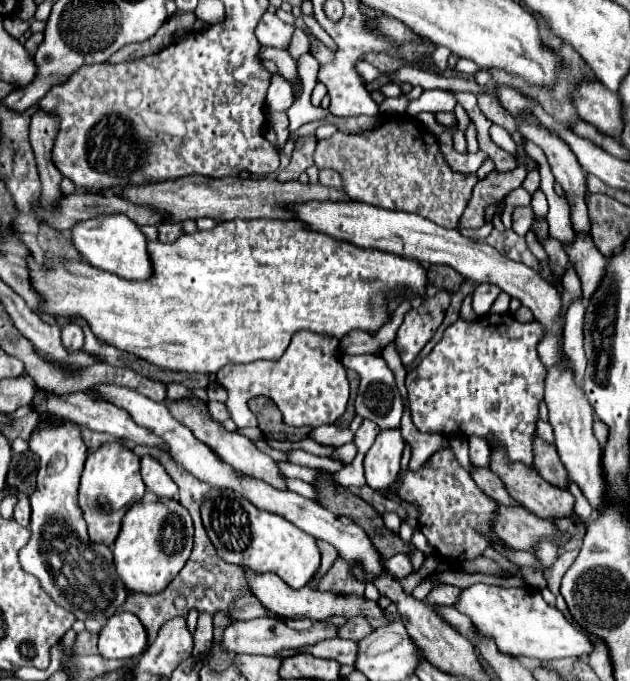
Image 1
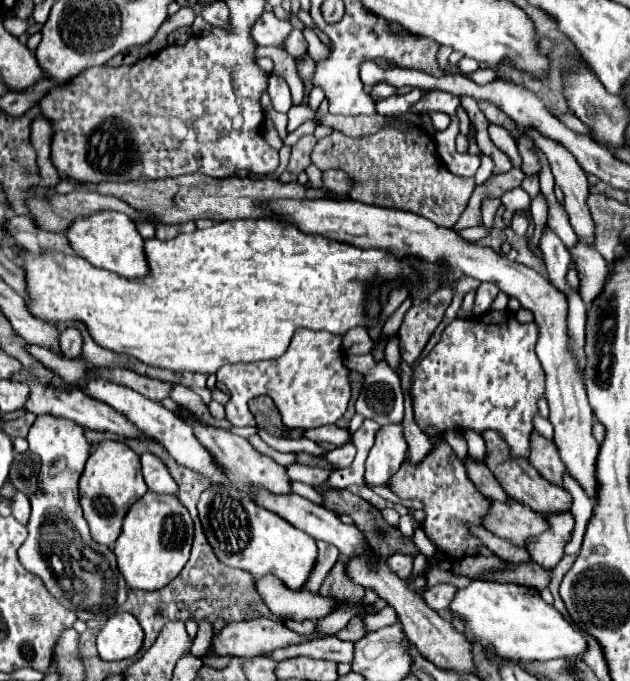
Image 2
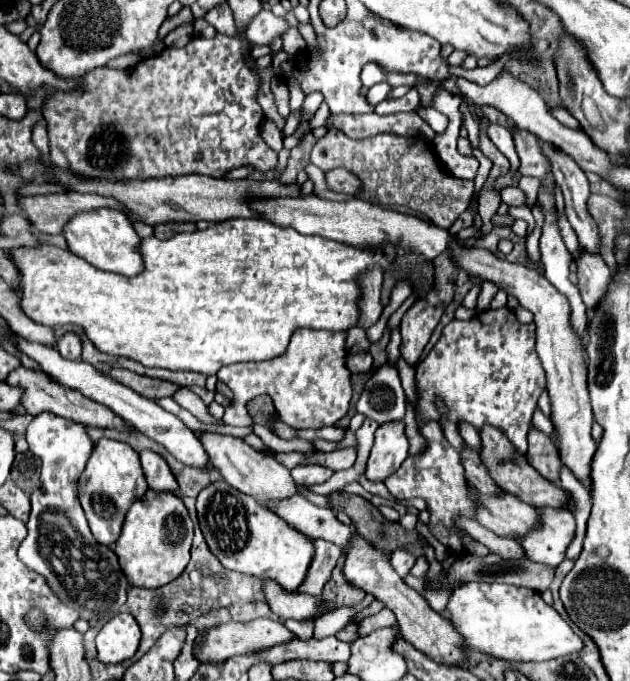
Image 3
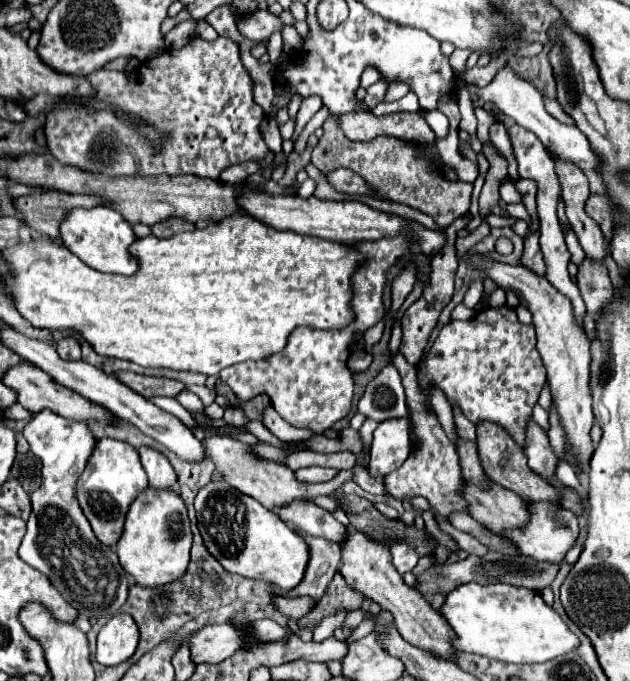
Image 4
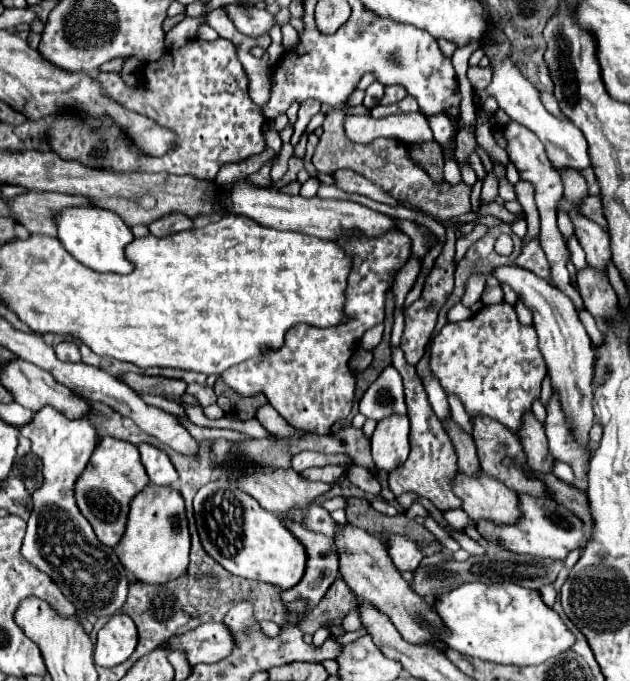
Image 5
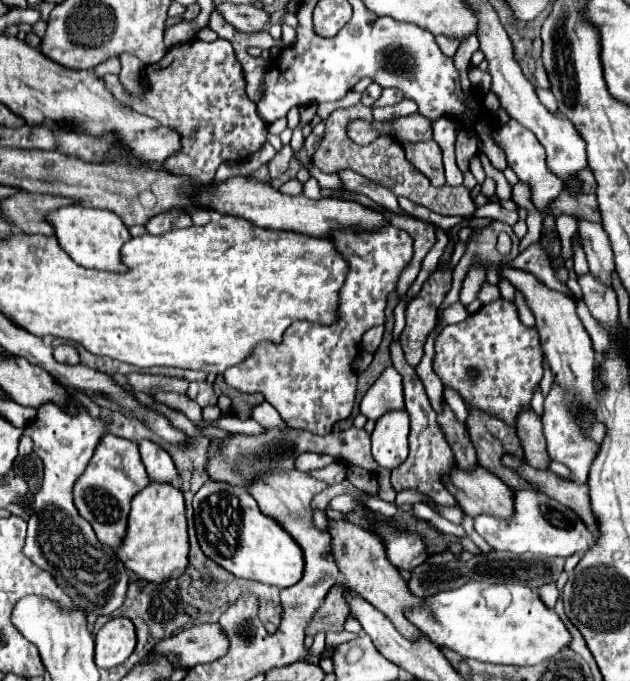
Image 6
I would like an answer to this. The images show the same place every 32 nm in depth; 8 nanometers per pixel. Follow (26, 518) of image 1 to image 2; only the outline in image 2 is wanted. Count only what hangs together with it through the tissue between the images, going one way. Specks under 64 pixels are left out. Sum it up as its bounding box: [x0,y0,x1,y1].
[8,490,30,524]

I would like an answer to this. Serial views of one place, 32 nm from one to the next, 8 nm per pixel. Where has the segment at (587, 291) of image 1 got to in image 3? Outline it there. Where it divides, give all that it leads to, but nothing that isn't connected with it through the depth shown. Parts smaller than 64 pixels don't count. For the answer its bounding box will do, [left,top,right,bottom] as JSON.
[578,250,610,310]

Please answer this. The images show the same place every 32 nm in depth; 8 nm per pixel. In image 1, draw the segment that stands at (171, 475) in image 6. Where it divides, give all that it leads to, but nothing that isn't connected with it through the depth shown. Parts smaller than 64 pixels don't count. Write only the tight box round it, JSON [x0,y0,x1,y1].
[142,456,178,498]

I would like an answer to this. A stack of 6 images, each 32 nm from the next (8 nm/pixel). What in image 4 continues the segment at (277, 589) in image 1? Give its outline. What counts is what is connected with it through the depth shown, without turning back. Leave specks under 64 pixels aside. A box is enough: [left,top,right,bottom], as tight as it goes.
[274,594,314,620]

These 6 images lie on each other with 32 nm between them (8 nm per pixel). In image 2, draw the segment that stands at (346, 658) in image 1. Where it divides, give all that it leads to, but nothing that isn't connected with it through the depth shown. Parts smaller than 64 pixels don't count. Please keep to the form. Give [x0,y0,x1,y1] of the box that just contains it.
[268,636,354,662]

